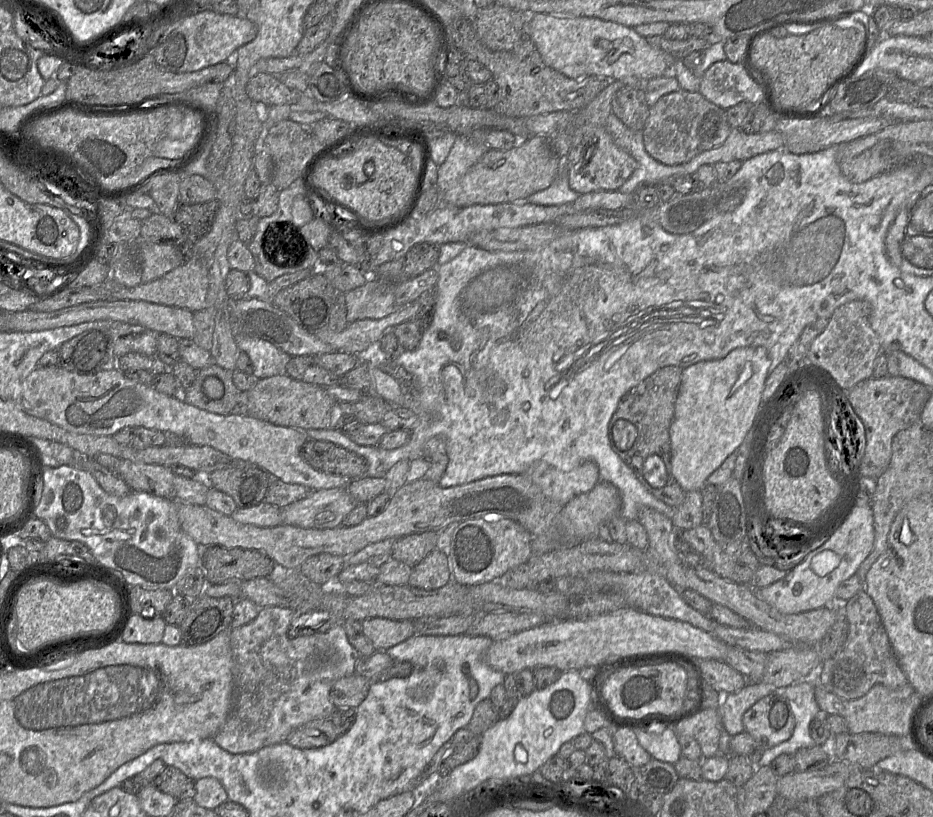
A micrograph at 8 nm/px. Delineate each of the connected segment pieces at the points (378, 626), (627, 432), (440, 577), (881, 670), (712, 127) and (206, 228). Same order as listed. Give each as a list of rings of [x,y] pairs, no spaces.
[[[378,617],[363,620],[361,625],[363,633],[377,651],[385,651],[416,634],[415,622],[407,619]]]
[[[665,366],[631,388],[620,399],[608,428],[613,450],[633,469],[648,492],[673,509],[684,502],[687,493],[674,478],[671,466],[670,426],[682,370],[677,366]]]
[[[434,549],[420,563],[413,567],[408,586],[431,591],[444,586],[452,578],[448,556]]]
[[[860,590],[854,597],[839,605],[839,610],[843,610],[847,618],[847,641],[841,651],[823,661],[819,670],[812,676],[814,684],[849,700],[864,696],[876,684],[882,684],[889,689],[898,689],[907,684],[908,679],[897,662],[875,603],[867,592]]]
[[[679,89],[661,97],[651,107],[642,135],[648,154],[664,165],[673,166],[720,146],[731,130],[726,110],[706,100],[699,92]]]
[[[217,199],[198,204],[179,204],[173,219],[195,244],[211,231],[218,209]]]

